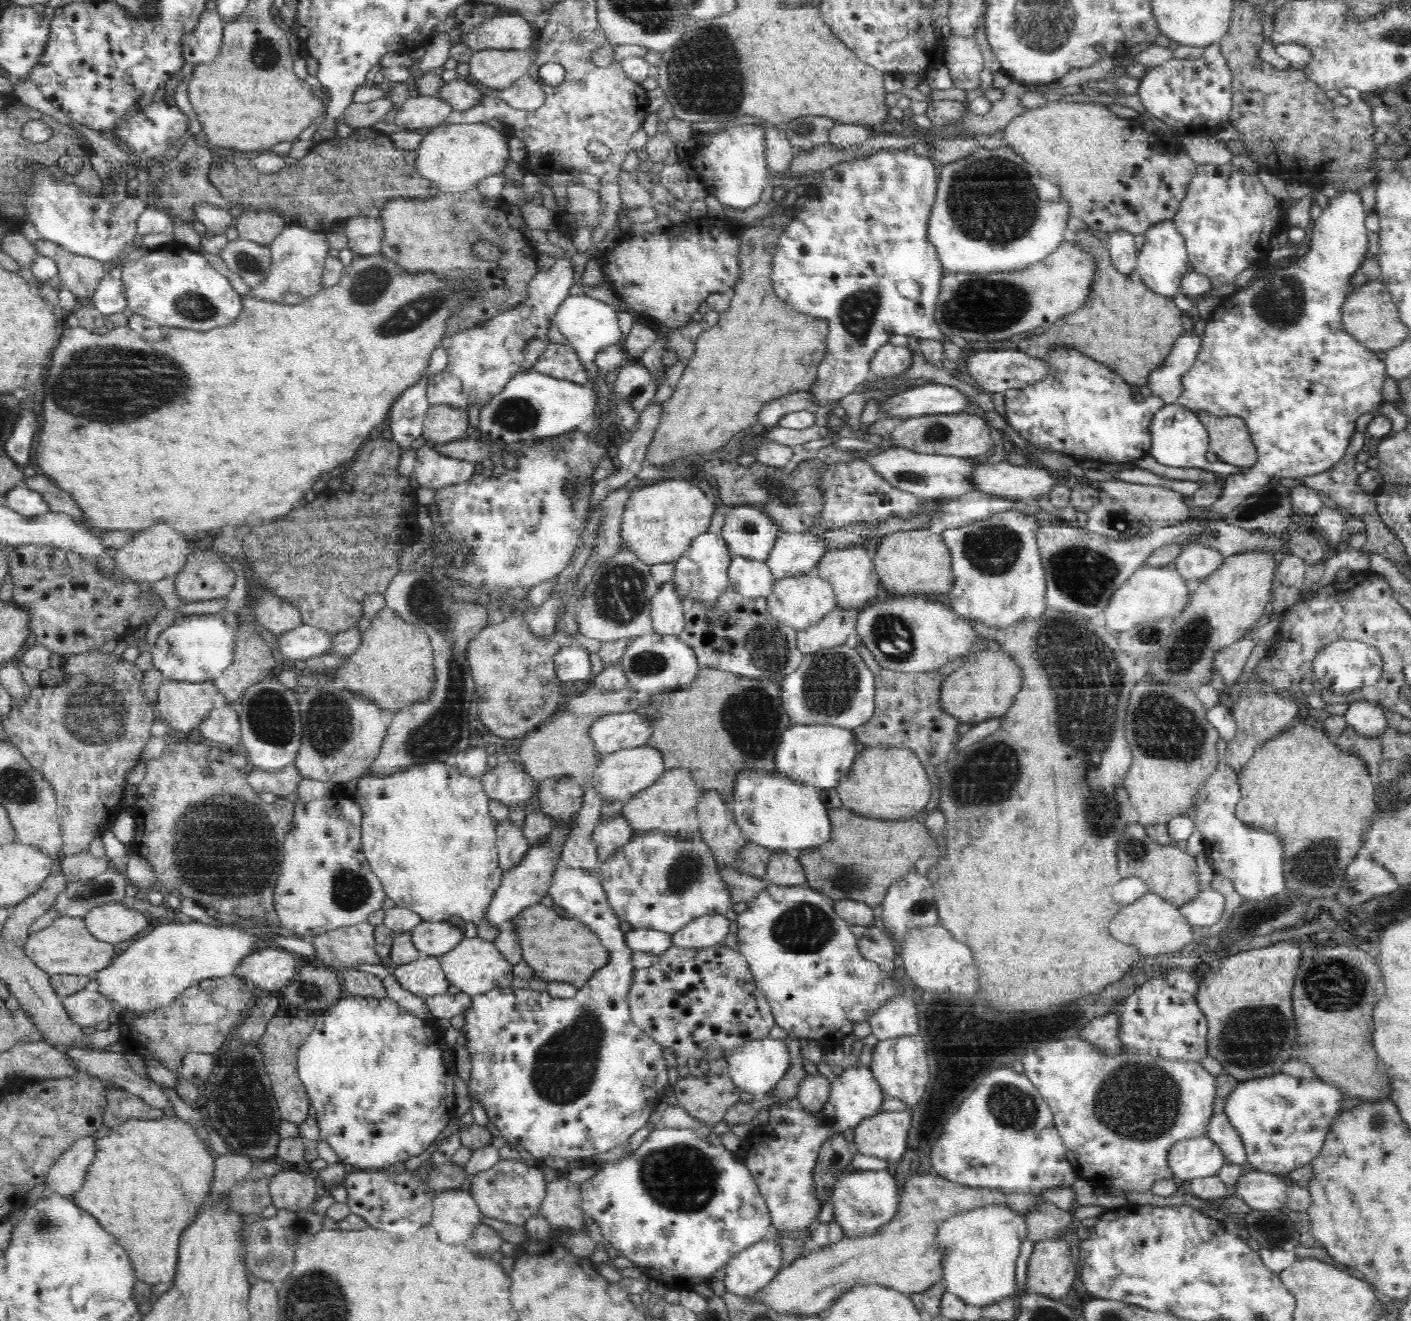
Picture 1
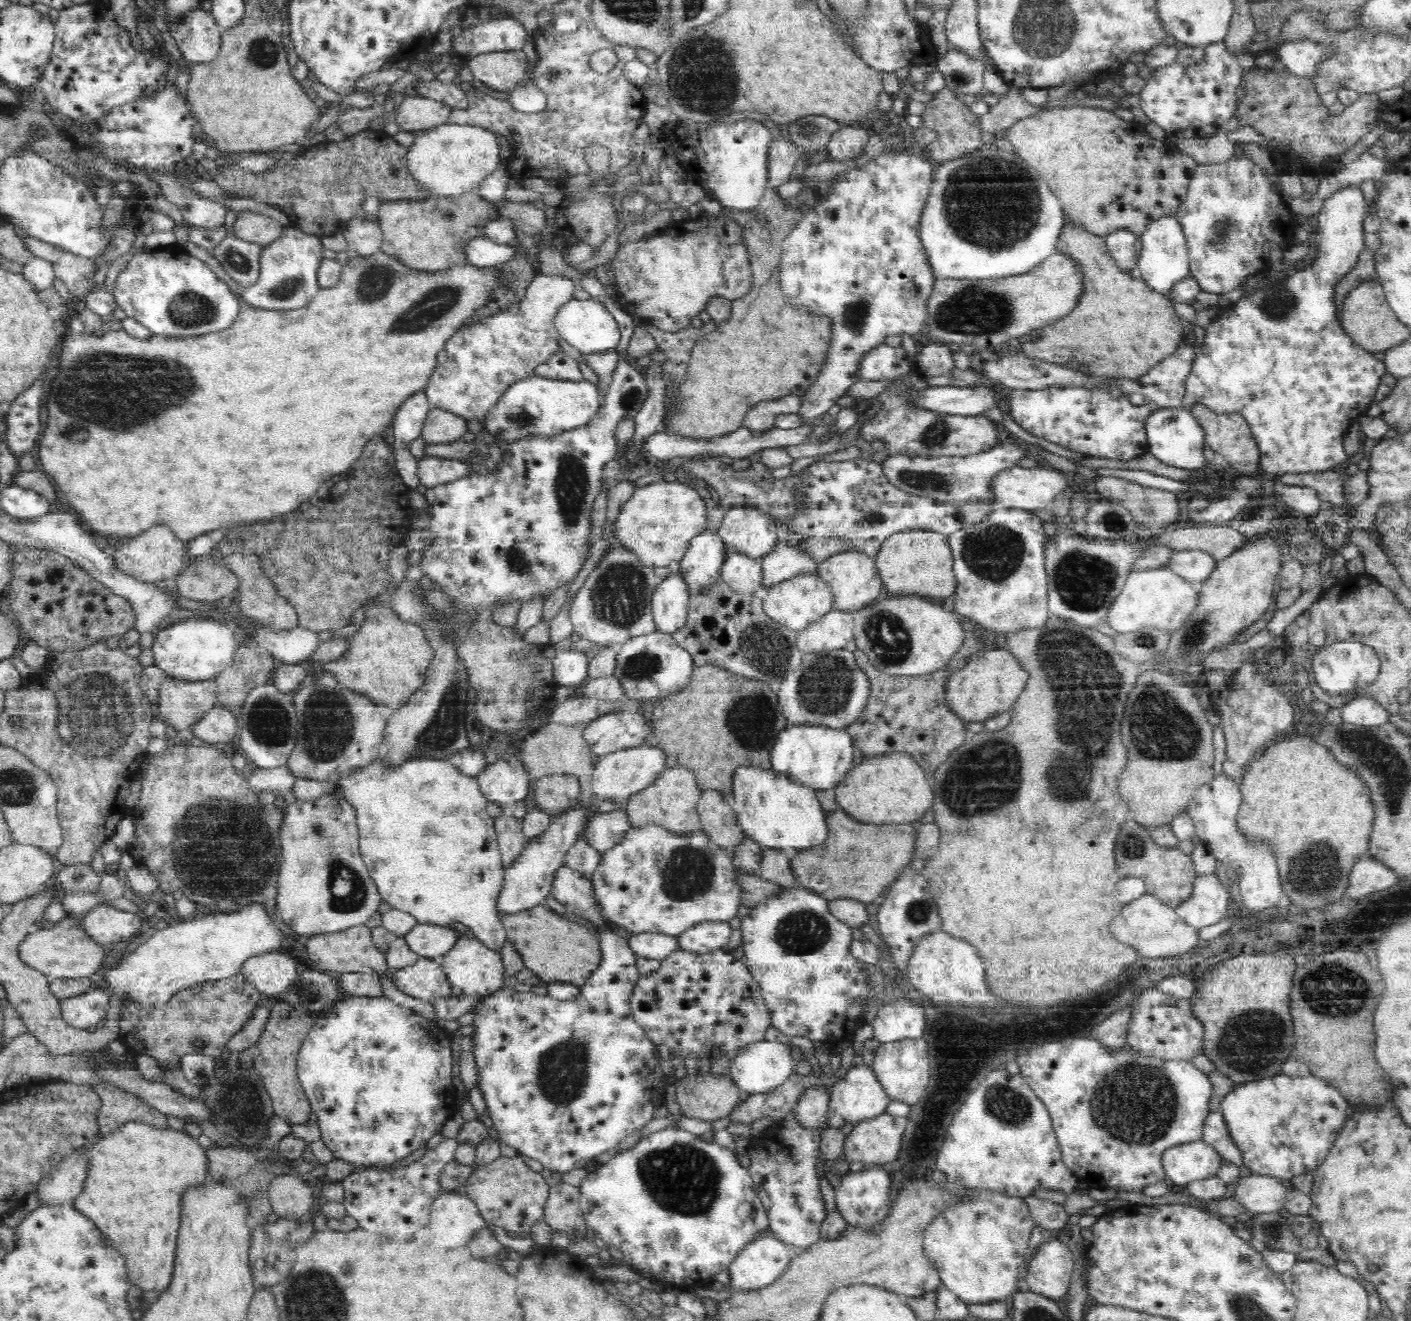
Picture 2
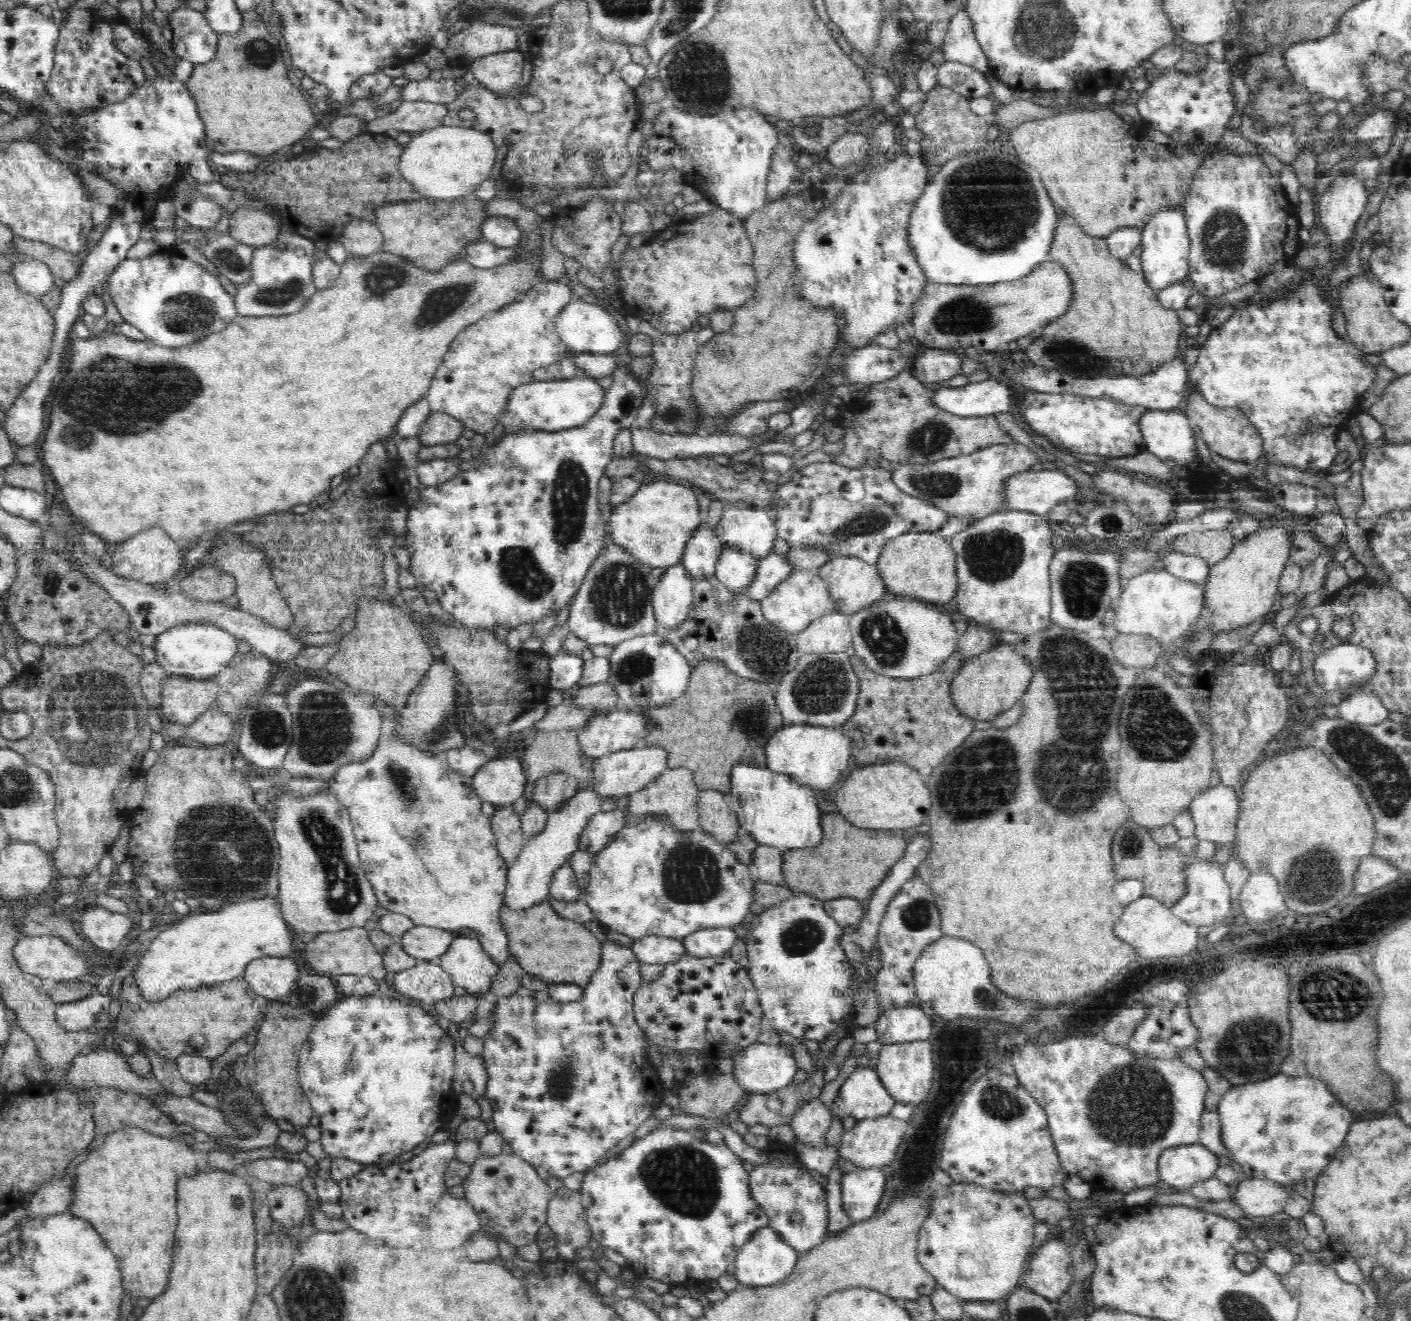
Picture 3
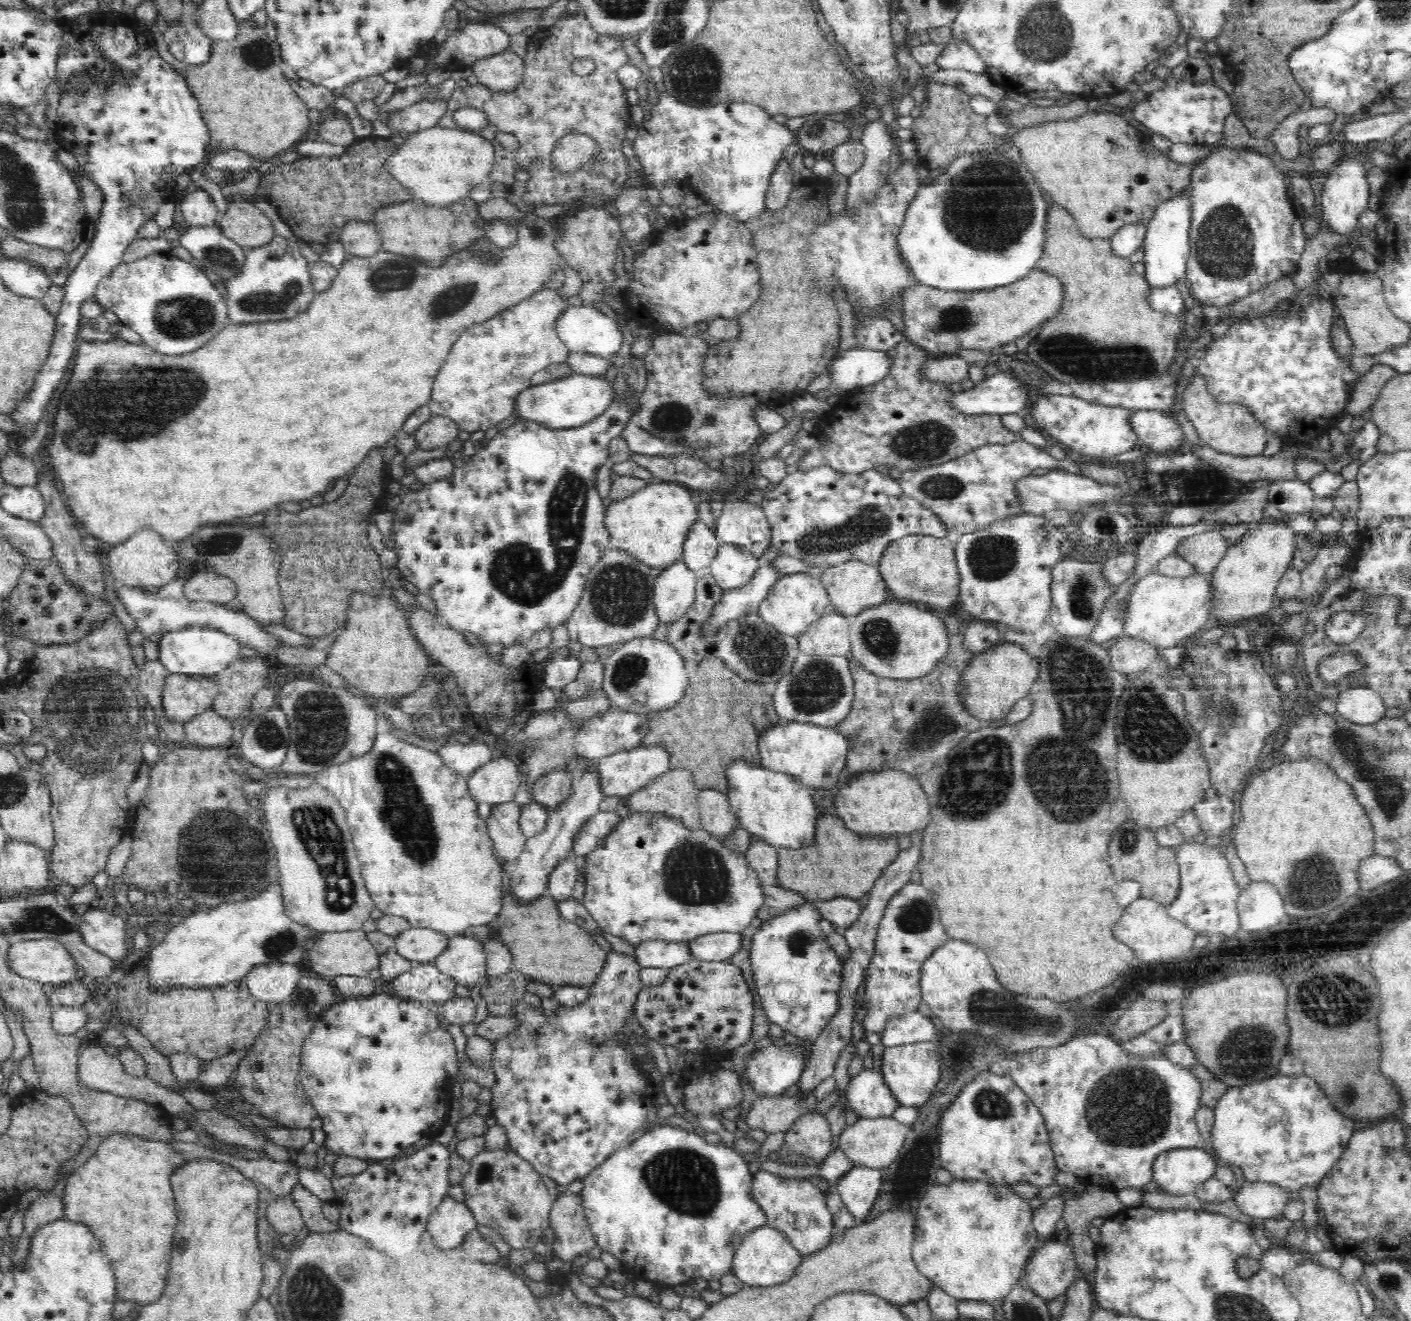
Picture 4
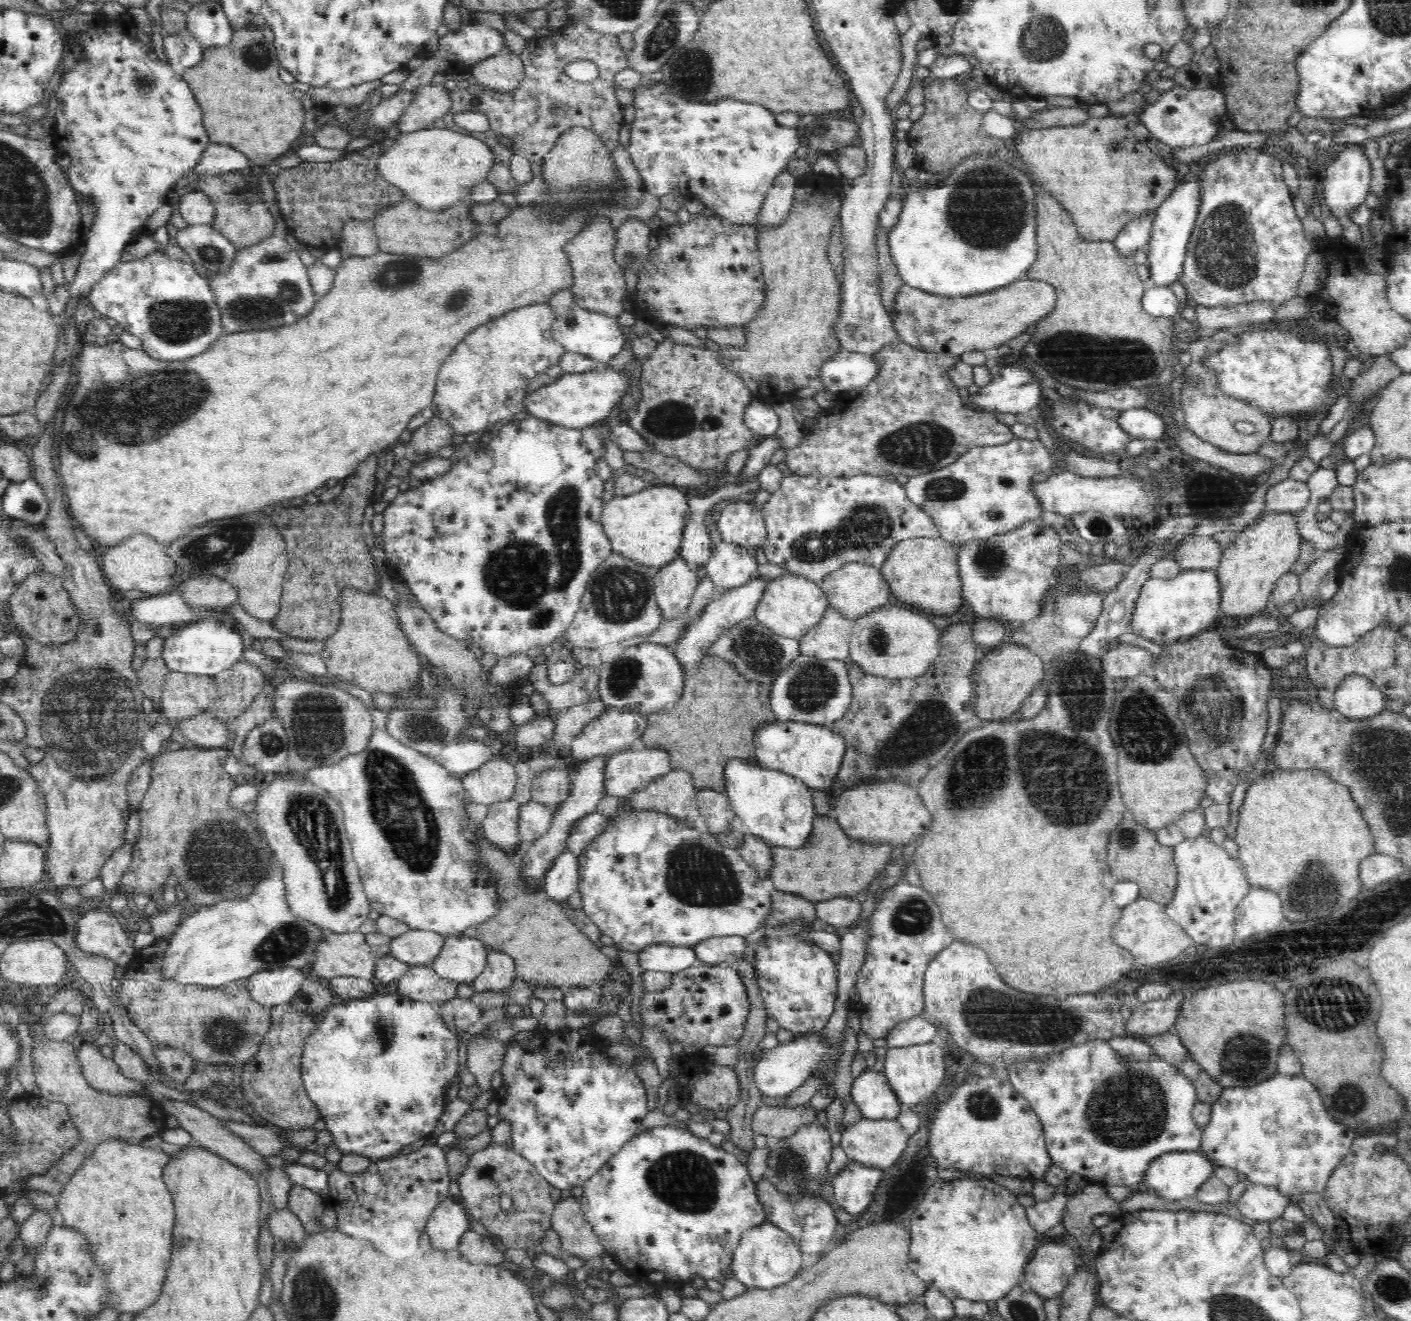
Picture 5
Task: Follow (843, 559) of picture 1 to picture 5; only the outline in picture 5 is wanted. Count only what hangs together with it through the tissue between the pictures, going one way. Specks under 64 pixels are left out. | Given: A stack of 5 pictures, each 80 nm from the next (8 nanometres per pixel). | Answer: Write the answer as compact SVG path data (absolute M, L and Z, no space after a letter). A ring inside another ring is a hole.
M848 562L842 568L827 574L824 577L822 589L826 593L830 608L838 610L854 622L892 601L890 587L884 580L881 569L861 562Z

